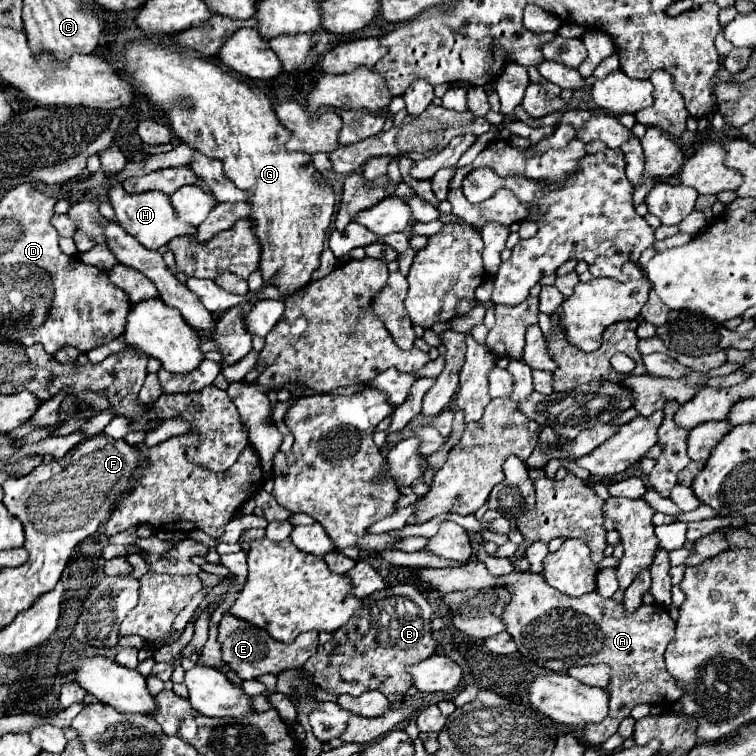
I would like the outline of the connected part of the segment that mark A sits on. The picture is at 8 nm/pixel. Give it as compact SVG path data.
M471 560L463 568L419 568L417 574L423 582L441 592L487 588L499 584L507 586L511 592L511 602L501 616L505 618L507 632L513 636L523 656L531 658L535 664L547 670L567 672L573 666L607 664L611 668L611 680L607 684L609 716L603 722L585 724L579 730L581 738L585 738L585 742L593 748L613 736L619 722L627 718L637 704L671 704L677 702L683 694L683 690L677 688L665 670L663 652L675 636L675 622L661 604L641 604L635 612L627 614L623 602L601 598L597 592L585 594L581 598L561 594L545 582L543 574L511 572L503 578L495 578L489 574L485 564L477 560Z

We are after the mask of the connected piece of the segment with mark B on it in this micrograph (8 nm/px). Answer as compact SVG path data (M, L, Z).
M397 584L373 592L361 610L327 644L321 644L303 668L313 674L317 686L335 696L359 696L369 690L405 692L411 686L407 668L429 658L437 646L431 634L431 604L413 584Z

